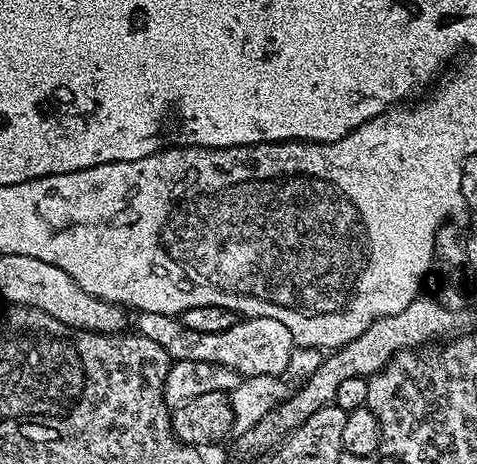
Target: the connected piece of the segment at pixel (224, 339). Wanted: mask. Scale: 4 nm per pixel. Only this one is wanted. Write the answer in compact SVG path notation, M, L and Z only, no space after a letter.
M137 312L136 331L142 336L151 338L151 342L159 342L163 350L173 360L202 360L215 362L235 370L242 376L281 376L289 371L289 359L295 349L293 335L283 322L275 322L275 318L250 316L238 319L235 326L217 334L199 334L195 330L187 330L177 316L160 316L154 312Z

